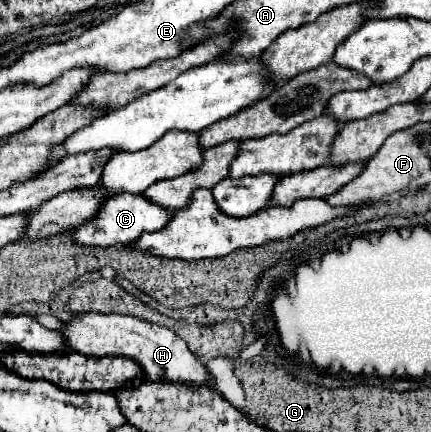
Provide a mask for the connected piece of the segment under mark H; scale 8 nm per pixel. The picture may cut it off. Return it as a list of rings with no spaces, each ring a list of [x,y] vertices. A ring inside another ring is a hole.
[[[85,312],[77,314],[71,322],[65,322],[65,340],[73,352],[85,356],[127,356],[133,358],[145,372],[149,380],[167,380],[177,384],[187,384],[191,388],[199,386],[213,386],[209,370],[203,366],[193,352],[189,352],[187,344],[179,340],[177,334],[171,330],[137,320],[133,316],[121,314],[95,314]]]

